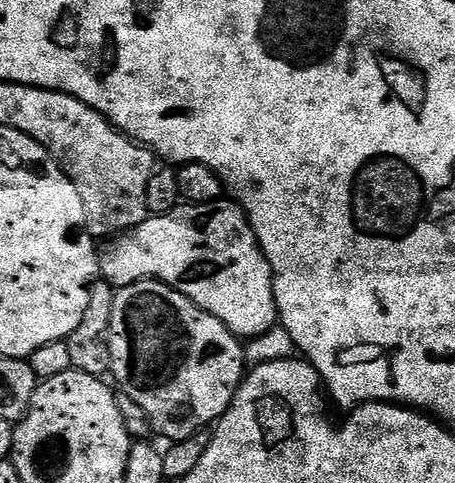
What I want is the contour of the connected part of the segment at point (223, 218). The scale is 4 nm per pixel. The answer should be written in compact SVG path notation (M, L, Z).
M229 198L217 199L215 203L183 202L181 205L173 207L166 215L150 215L140 225L136 225L130 231L123 231L122 234L113 236L107 243L110 244L106 248L104 246L101 248L98 270L101 278L105 279L115 289L139 283L142 279L156 279L160 283L166 283L170 287L176 288L182 295L187 295L196 306L204 309L212 317L216 317L230 332L246 341L253 339L255 335L272 329L279 322L278 306L274 296L274 270L270 267L270 262L266 260L266 254L262 252L262 246L258 243L250 219L240 204L231 201Z

